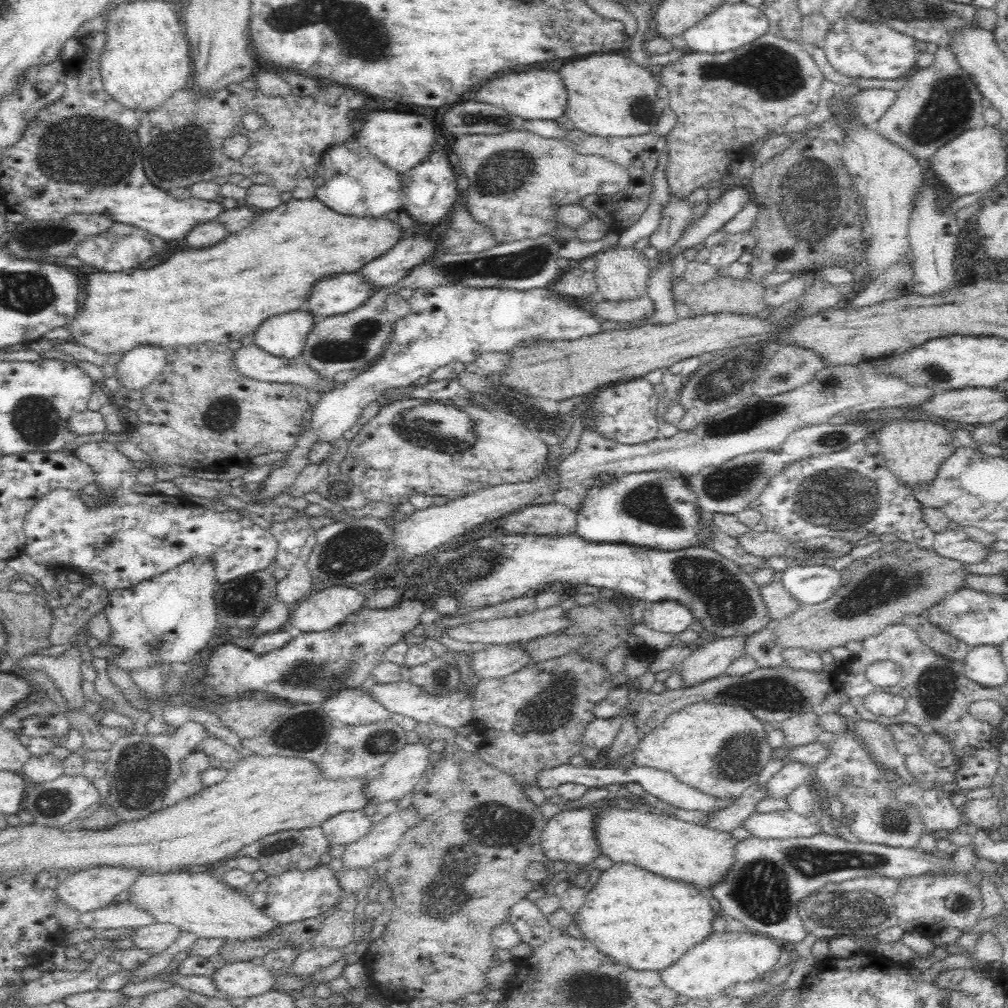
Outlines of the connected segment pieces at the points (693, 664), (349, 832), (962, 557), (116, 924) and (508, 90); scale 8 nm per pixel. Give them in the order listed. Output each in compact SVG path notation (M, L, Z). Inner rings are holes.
M750 635L716 636L713 641L695 650L682 661L682 671L679 674L684 679L684 686L704 683L726 673L732 661L745 653L745 644Z
M363 810L338 814L321 825L325 837L330 844L341 844L342 846L352 844L362 838L373 825Z
M962 528L937 532L932 548L944 558L968 564L976 564L976 562L984 560L990 552L986 549L986 545L974 541L964 533Z
M128 902L106 905L98 910L80 913L78 926L101 929L138 928L154 924L154 917Z
M552 70L514 72L484 83L474 98L481 103L500 107L524 120L556 120L564 114L568 95L562 76Z

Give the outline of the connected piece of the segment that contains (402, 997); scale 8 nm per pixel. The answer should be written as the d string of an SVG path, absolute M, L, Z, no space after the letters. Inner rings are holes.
M453 740L447 741L446 747L441 754L440 760L430 766L427 774L429 778L427 786L423 787L419 792L412 792L411 804L421 815L421 820L415 828L404 832L400 844L386 858L389 862L389 867L384 878L388 882L391 894L395 898L394 910L389 912L390 918L386 928L384 928L384 932L378 936L378 940L372 940L374 944L370 944L370 948L368 948L368 952L366 952L362 960L369 973L370 980L377 985L379 994L387 999L389 1003L408 1003L415 998L432 998L438 1003L455 1002L458 998L464 999L467 994L478 993L480 988L486 986L486 975L490 968L501 964L496 957L497 949L491 946L489 940L490 930L496 924L508 920L507 914L512 904L516 904L519 900L524 899L524 896L531 890L535 890L538 886L543 886L542 881L534 882L524 877L528 864L534 860L540 860L542 864L547 865L547 871L549 873L552 872L549 860L542 852L542 847L540 846L542 831L546 829L549 819L541 814L538 806L525 795L522 787L518 786L509 774L503 773L495 766L475 758L473 754L462 750L453 743ZM424 940L430 940L430 942L436 942L436 944L432 944L432 948L420 948L420 942L424 942Z

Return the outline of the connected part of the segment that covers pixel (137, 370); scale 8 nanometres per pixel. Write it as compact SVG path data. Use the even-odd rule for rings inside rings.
M142 344L131 348L116 364L115 377L126 390L142 390L154 382L166 364L162 347Z

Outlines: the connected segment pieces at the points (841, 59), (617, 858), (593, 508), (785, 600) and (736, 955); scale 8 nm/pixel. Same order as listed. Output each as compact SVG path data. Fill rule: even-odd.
M846 13L831 25L831 29L825 36L823 51L828 62L835 68L836 72L844 76L866 79L886 78L886 80L890 80L890 78L900 78L904 74L908 75L917 68L916 62L919 51L914 45L915 41L911 36L902 34L882 23L858 21L856 18L852 19L850 13Z
M607 807L599 809L595 813L594 841L598 841L600 856L607 856L614 863L630 863L640 868L645 868L654 874L673 878L680 882L687 882L697 888L710 888L726 874L726 868L730 868L734 860L734 846L736 838L729 831L718 832L710 828L703 828L700 824L682 822L674 816L657 816L644 813L639 809L620 809Z
M668 471L631 473L616 477L611 484L581 490L583 499L576 510L578 536L590 542L626 543L658 550L680 550L704 545L708 529L698 519L699 504L686 476Z
M778 578L770 584L761 586L760 595L762 595L762 603L766 605L768 617L773 624L800 606L800 603L784 588Z
M712 931L702 942L694 944L678 962L659 972L664 986L689 999L710 999L739 982L754 980L778 964L784 945L761 933Z

